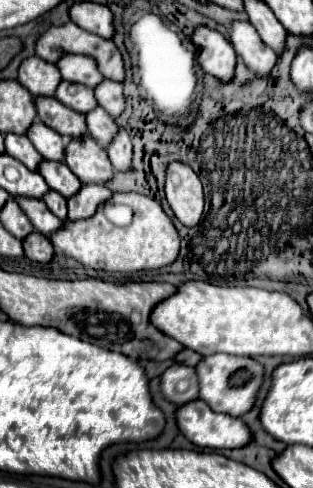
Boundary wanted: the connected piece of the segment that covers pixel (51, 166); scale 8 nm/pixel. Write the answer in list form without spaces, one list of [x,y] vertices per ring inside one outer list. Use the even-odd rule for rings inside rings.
[[[42,160],[38,172],[48,182],[48,186],[52,190],[56,190],[58,194],[62,194],[64,198],[70,198],[82,186],[82,182],[70,172],[68,166],[64,166],[64,162],[48,162],[48,160]]]

